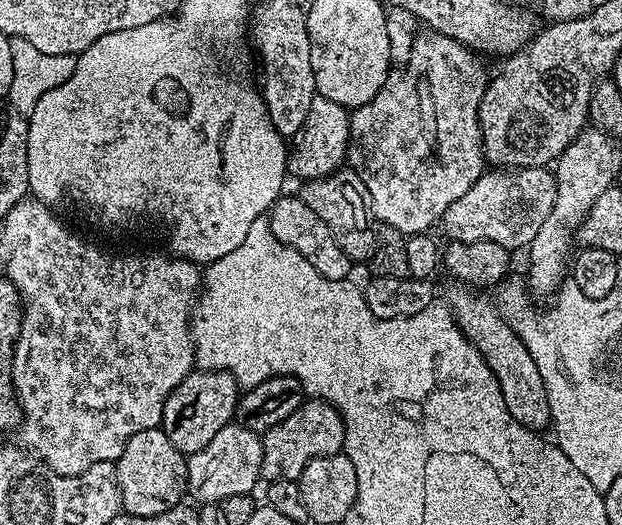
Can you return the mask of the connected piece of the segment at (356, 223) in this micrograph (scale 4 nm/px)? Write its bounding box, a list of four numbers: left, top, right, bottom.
[300,170,374,262]

